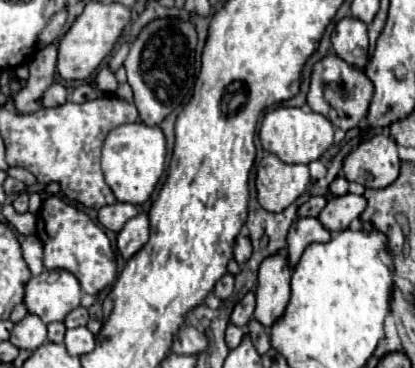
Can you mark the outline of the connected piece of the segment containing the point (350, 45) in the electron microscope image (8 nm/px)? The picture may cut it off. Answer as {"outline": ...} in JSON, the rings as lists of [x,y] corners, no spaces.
{"outline":[[[341,19],[335,25],[331,43],[335,55],[355,65],[355,69],[363,69],[367,65],[367,27],[359,19]]]}

